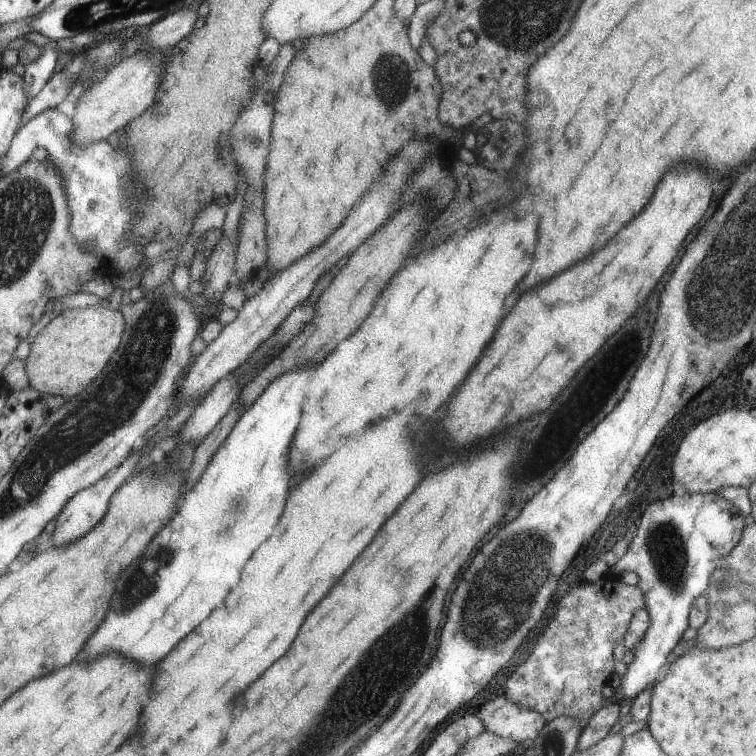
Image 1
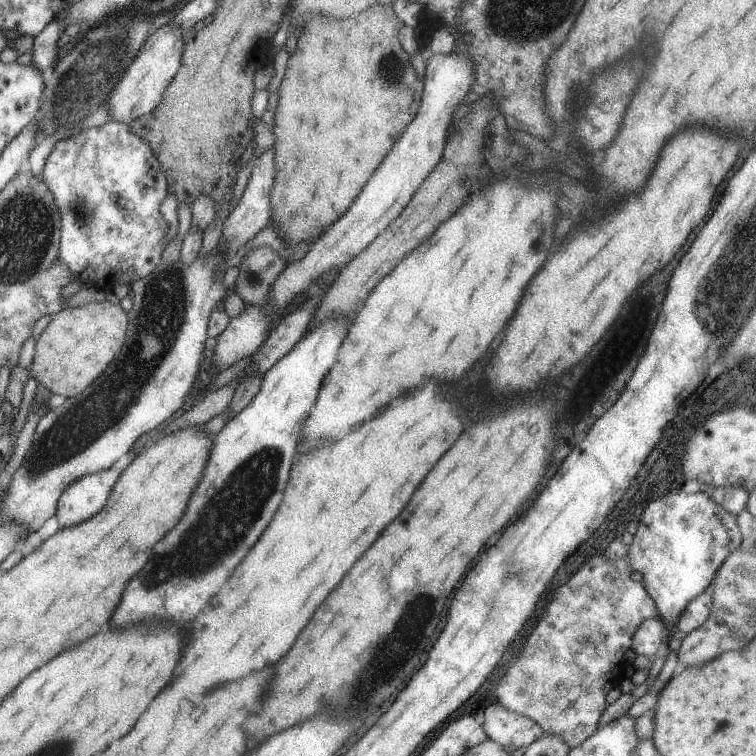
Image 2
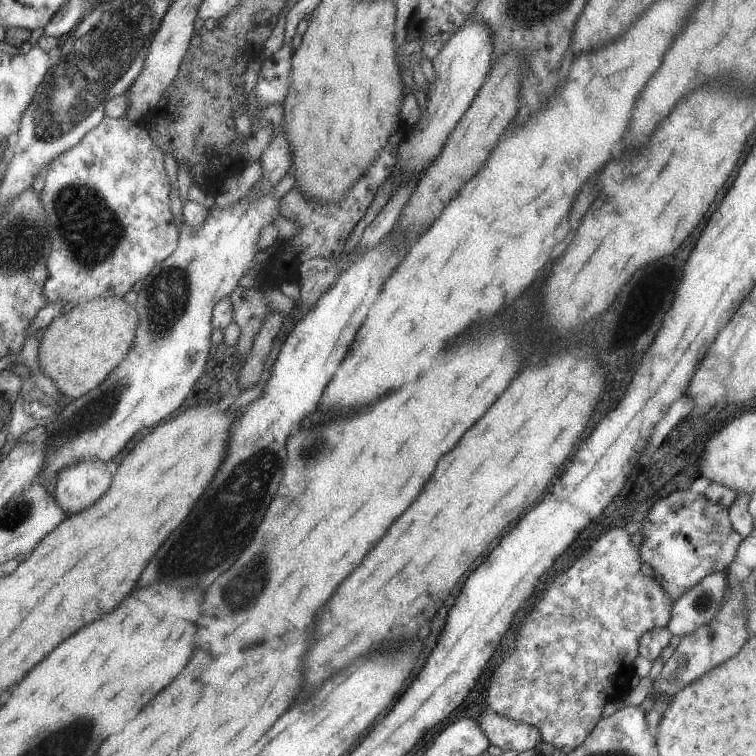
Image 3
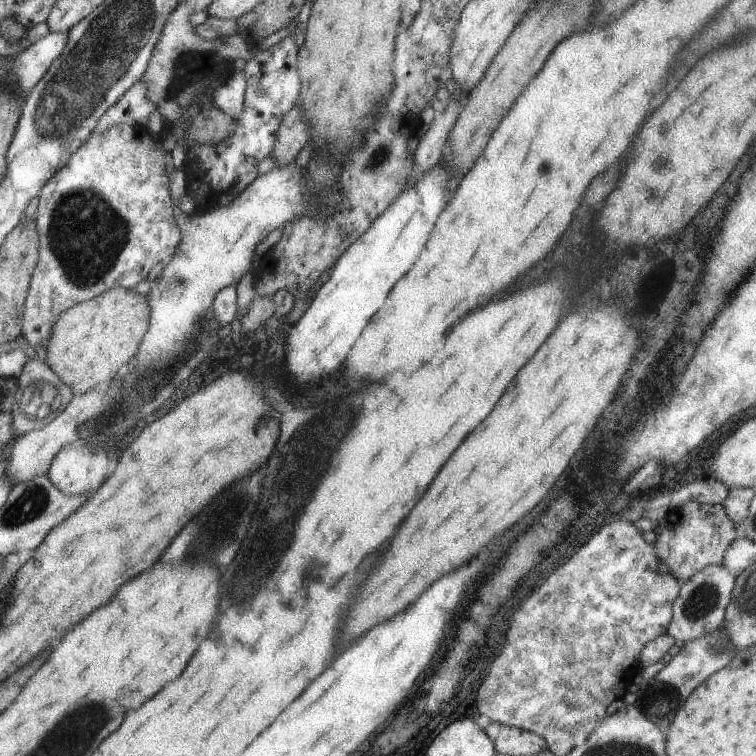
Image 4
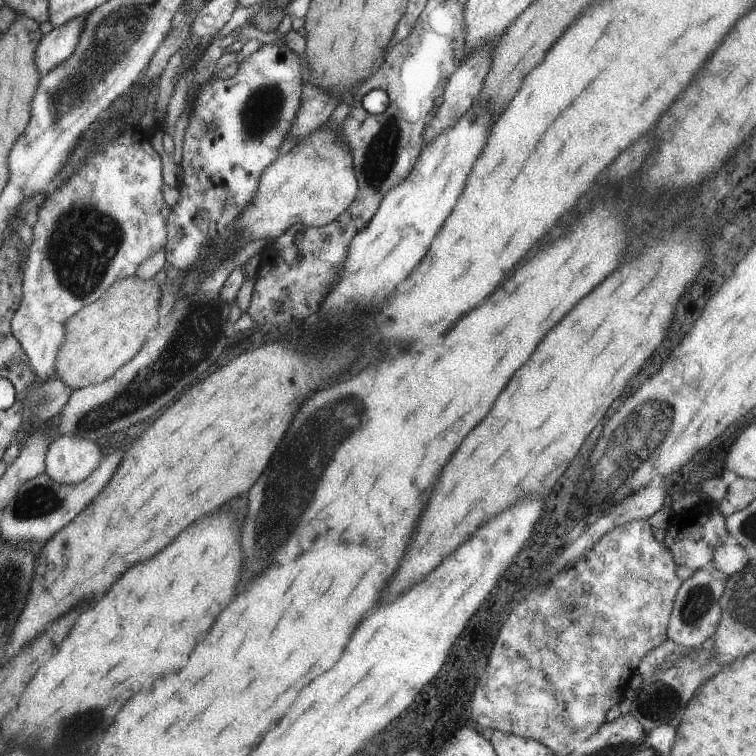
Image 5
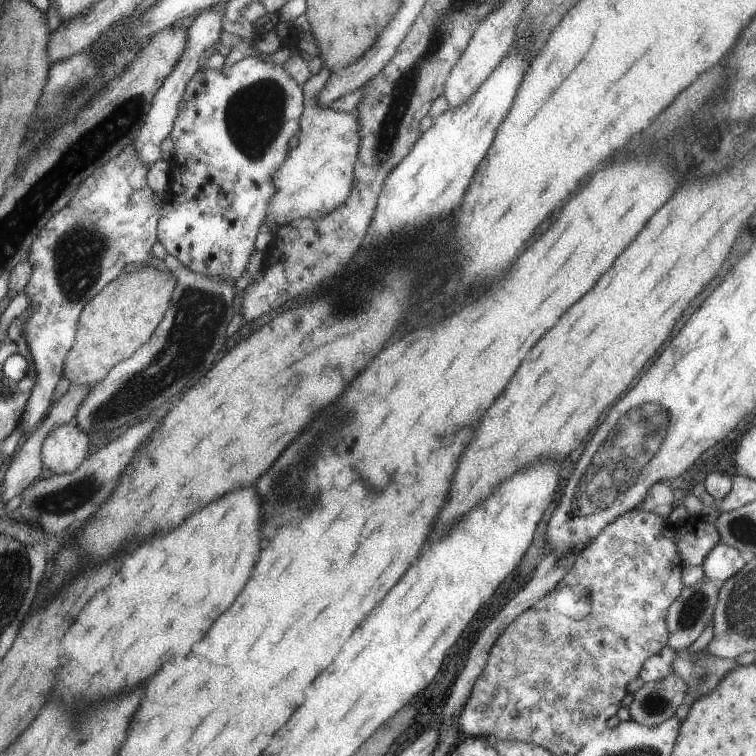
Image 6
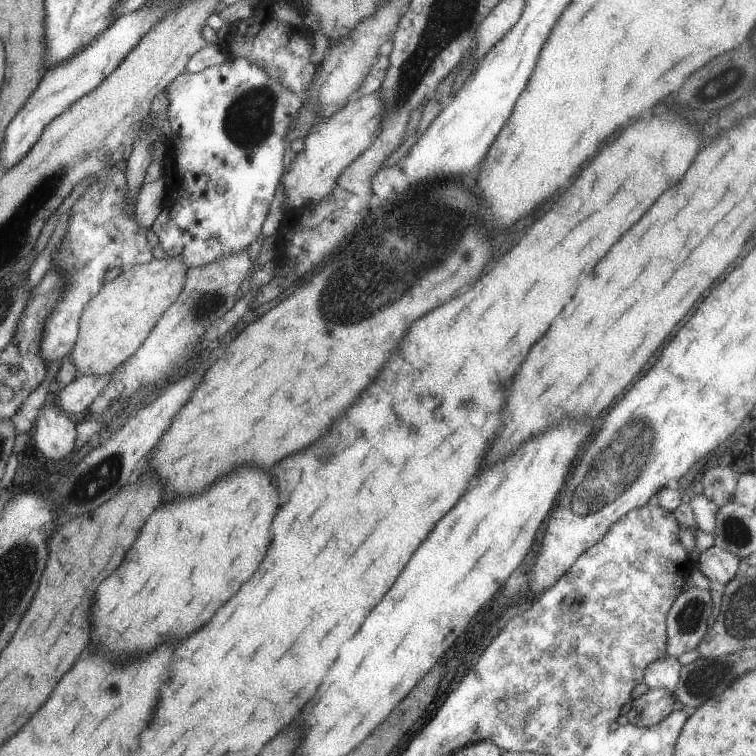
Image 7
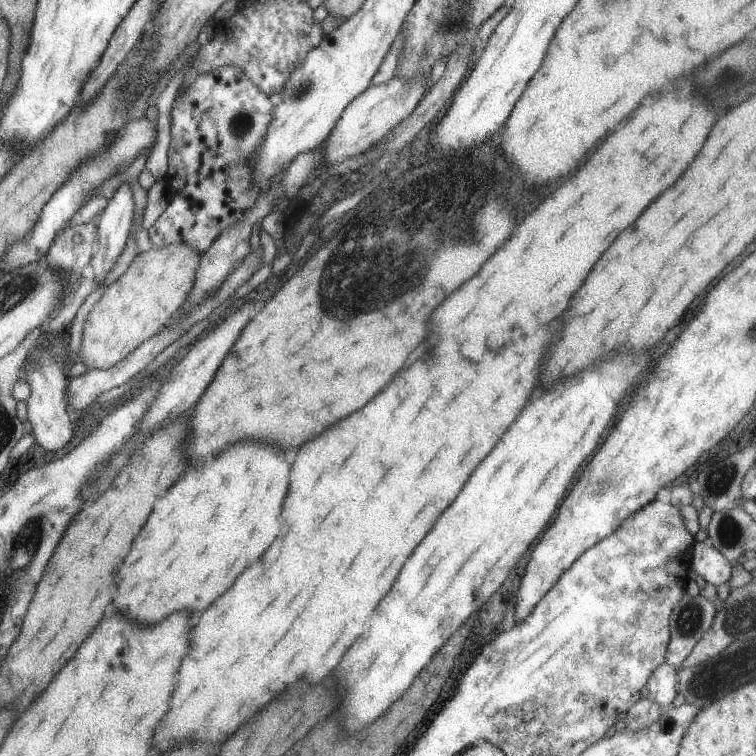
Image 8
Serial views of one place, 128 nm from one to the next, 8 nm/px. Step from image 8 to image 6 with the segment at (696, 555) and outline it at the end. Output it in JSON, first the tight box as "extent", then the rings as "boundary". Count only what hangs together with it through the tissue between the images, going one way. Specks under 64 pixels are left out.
{"extent":[701,542,743,583],"boundary":[[[718,542],[707,552],[707,556],[701,564],[704,576],[713,579],[717,583],[727,580],[733,576],[740,568],[743,568],[743,558],[735,548]]]}

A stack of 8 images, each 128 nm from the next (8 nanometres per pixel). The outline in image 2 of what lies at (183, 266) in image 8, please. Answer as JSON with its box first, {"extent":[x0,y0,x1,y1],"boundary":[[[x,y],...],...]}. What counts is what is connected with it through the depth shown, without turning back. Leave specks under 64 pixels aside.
{"extent":[28,301,127,399],"boundary":[[[103,301],[64,308],[50,316],[51,322],[34,343],[34,354],[28,371],[37,384],[55,395],[55,399],[72,397],[87,388],[119,352],[125,340],[127,313],[118,304]]]}

